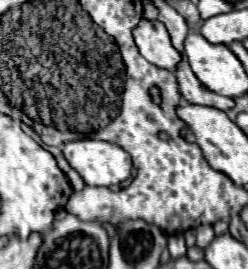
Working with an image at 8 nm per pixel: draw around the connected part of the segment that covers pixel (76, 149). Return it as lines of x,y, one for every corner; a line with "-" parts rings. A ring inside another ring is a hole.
80,139
64,145
66,161
80,173
86,185
116,187
132,173
132,157
116,143

